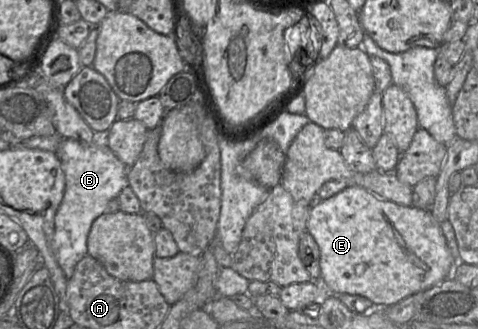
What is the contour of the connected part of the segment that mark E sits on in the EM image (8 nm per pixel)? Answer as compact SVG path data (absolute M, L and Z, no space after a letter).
M348 186L328 199L316 200L311 204L306 230L313 236L320 250L321 276L318 282L322 284L325 291L332 294L347 293L361 295L371 300L376 308L387 308L410 295L430 289L450 278L453 270L456 268L454 258L447 245L441 225L433 217L430 210L420 209L414 205L405 206L385 198L380 198L371 191L360 186Z

